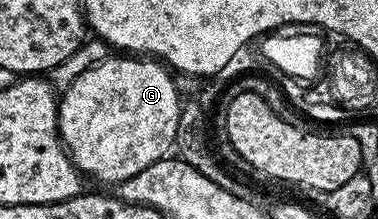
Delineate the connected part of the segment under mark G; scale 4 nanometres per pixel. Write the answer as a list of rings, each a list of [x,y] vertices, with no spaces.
[[[110,57],[91,65],[69,87],[60,92],[57,104],[57,132],[82,176],[116,185],[143,173],[147,165],[166,158],[174,150],[179,129],[182,96],[177,96],[177,83],[170,68],[153,57]]]

